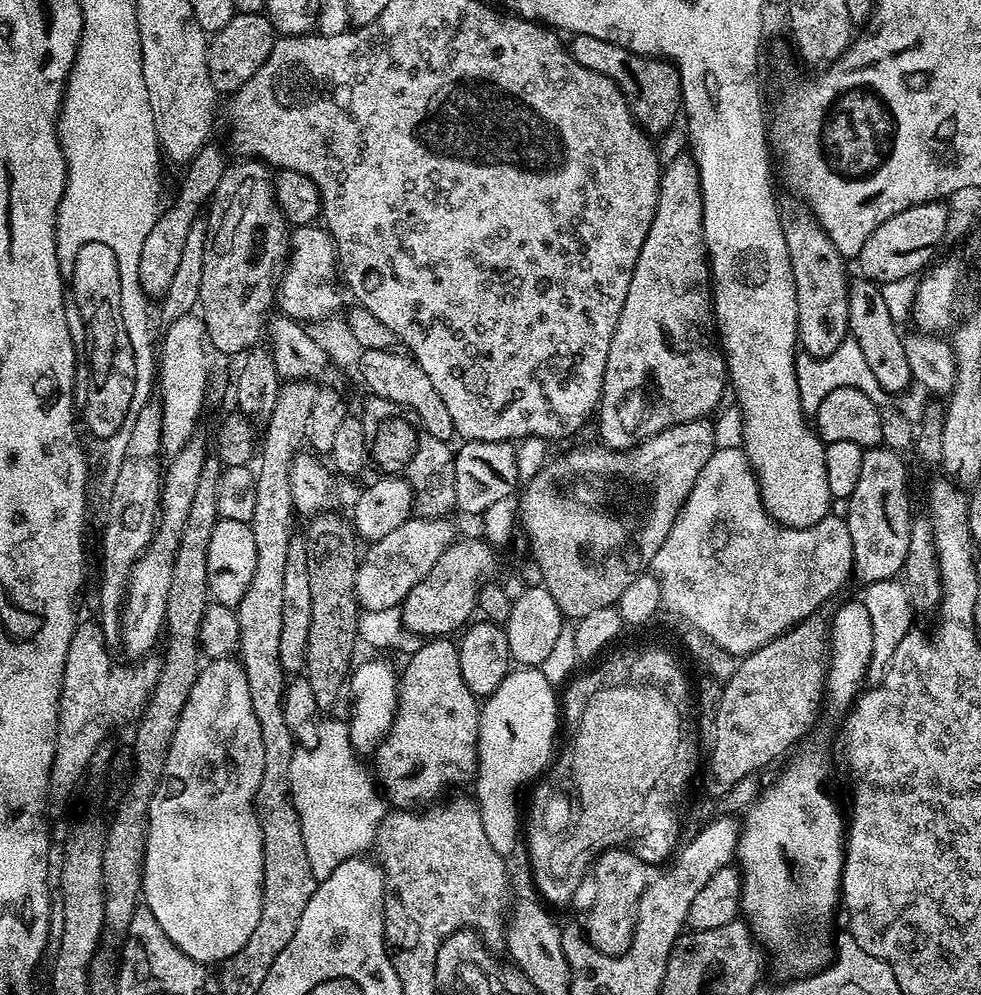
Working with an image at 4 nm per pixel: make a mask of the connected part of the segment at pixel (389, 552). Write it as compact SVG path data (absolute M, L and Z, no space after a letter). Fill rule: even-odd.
M443 516L413 518L402 522L398 530L390 530L386 538L367 545L368 553L359 557L356 566L356 600L363 611L399 609L406 594L428 577L445 547L457 539L458 533L450 521Z

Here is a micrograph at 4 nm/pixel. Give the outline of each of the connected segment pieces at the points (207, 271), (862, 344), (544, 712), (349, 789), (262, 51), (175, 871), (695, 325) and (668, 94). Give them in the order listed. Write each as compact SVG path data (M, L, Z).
M244 158L236 163L240 164L227 165L206 212L208 240L205 242L198 312L204 322L207 343L215 351L217 348L228 356L239 357L257 347L259 340L256 339L259 336L261 339L265 331L266 321L274 308L274 281L278 269L290 255L290 232L284 213L276 204L273 169L255 158Z
M853 279L848 285L848 334L862 350L879 385L889 394L904 392L913 381L910 362L906 362L904 336L896 328L899 328L898 322L890 316L880 288L870 280Z
M520 666L509 671L498 690L483 701L478 730L474 799L480 809L486 838L490 838L490 846L494 846L494 850L498 850L500 856L511 857L511 852L516 848L516 827L519 824L521 827L522 824L521 813L520 816L516 813L516 795L523 784L531 785L553 763L552 743L556 740L556 728L558 732L558 692L554 685L546 680L539 667Z
M323 719L318 728L317 745L312 748L297 747L290 764L292 804L299 815L306 856L311 872L317 881L325 880L344 861L359 857L375 843L376 831L388 813L388 804L380 793L373 775L360 764L358 753L349 736L347 723Z
M237 12L222 26L222 30L211 33L208 41L208 69L210 82L214 82L217 93L231 94L238 91L270 58L272 47L276 44L278 33L272 27L267 15L259 12Z
M239 659L208 660L197 671L194 690L190 690L190 698L186 698L186 706L182 706L182 718L178 718L178 726L174 730L174 738L170 742L170 750L166 754L166 770L162 774L162 782L150 798L150 814L148 815L148 837L144 847L144 886L143 903L158 918L158 926L162 926L166 938L199 964L216 966L230 959L234 954L250 942L250 934L254 934L254 926L258 926L258 918L262 918L262 902L264 901L264 835L260 818L256 814L256 795L262 786L262 770L266 762L266 750L262 746L262 726L258 726L258 718L254 714L254 705L250 702L250 686L246 686L246 674Z
M683 154L668 162L661 171L654 222L650 222L650 234L646 234L646 242L642 242L642 254L638 254L638 262L630 278L630 290L626 290L626 302L622 302L622 314L618 314L618 326L614 326L610 354L606 354L606 374L602 378L598 409L599 439L605 448L624 452L670 426L699 420L721 407L724 388L726 392L728 365L724 362L714 319L712 277L708 247L704 244L703 217L698 166L694 157Z
M575 34L571 40L570 51L573 58L582 62L582 66L610 78L620 87L632 111L632 119L649 136L660 138L677 123L684 99L680 89L680 75L672 61L661 60L659 56L639 56L622 46L614 46L614 42L590 38L590 34Z

